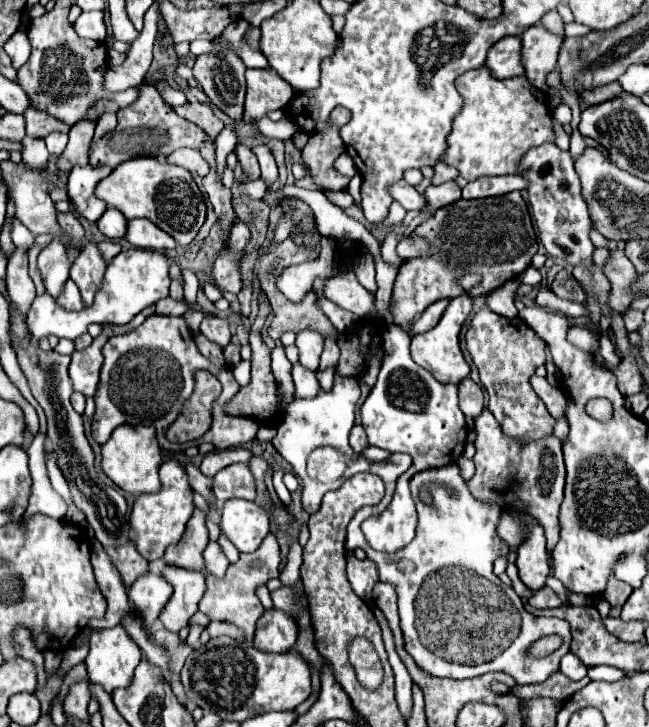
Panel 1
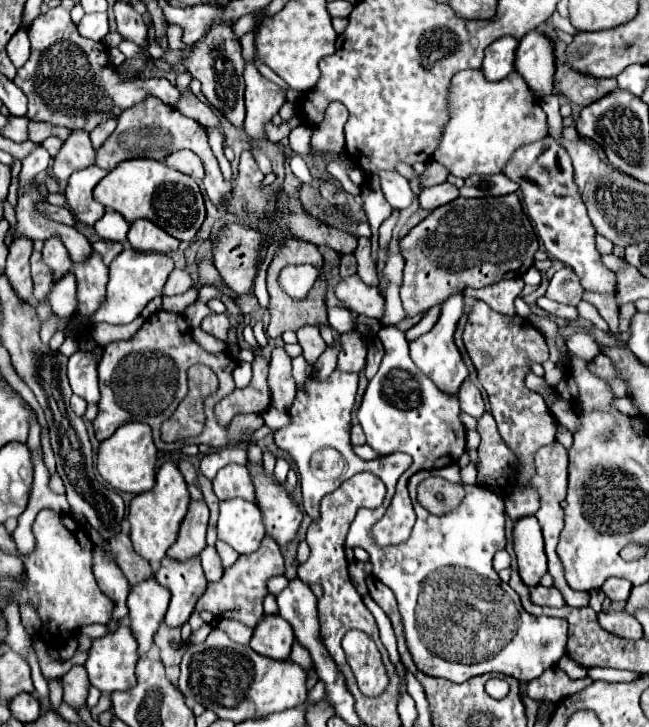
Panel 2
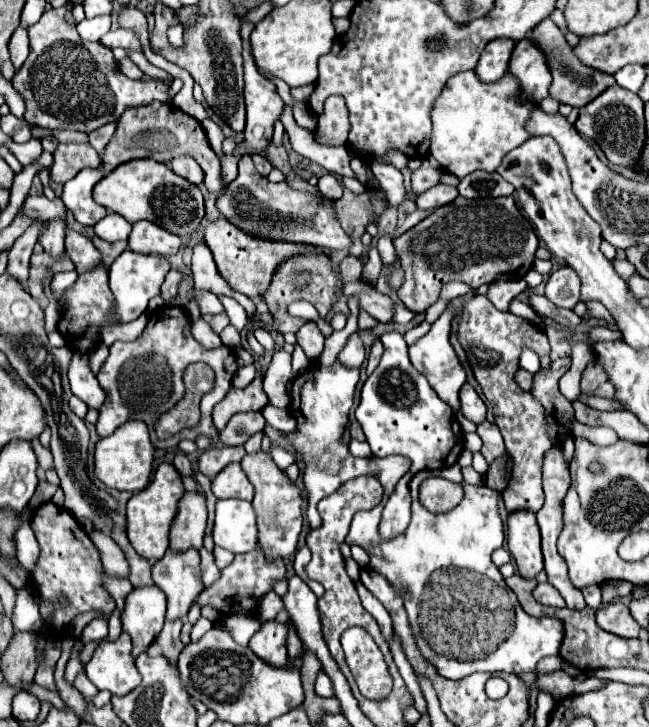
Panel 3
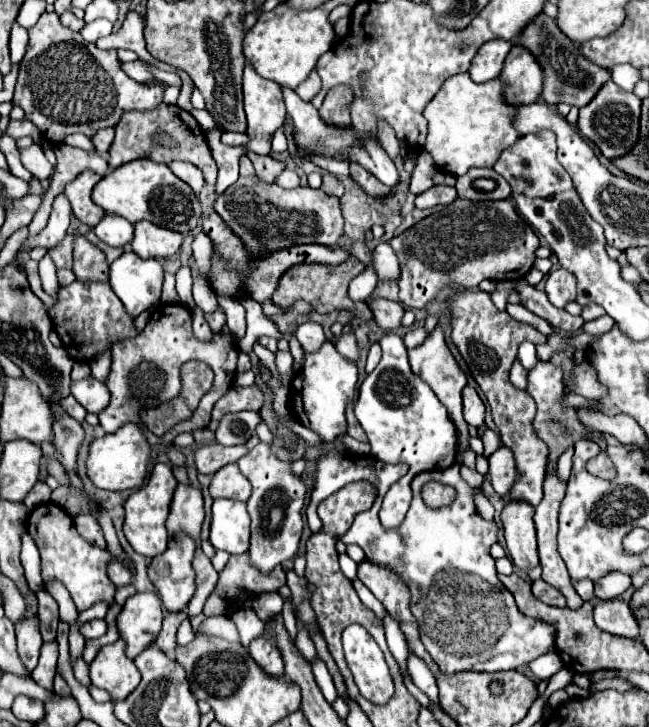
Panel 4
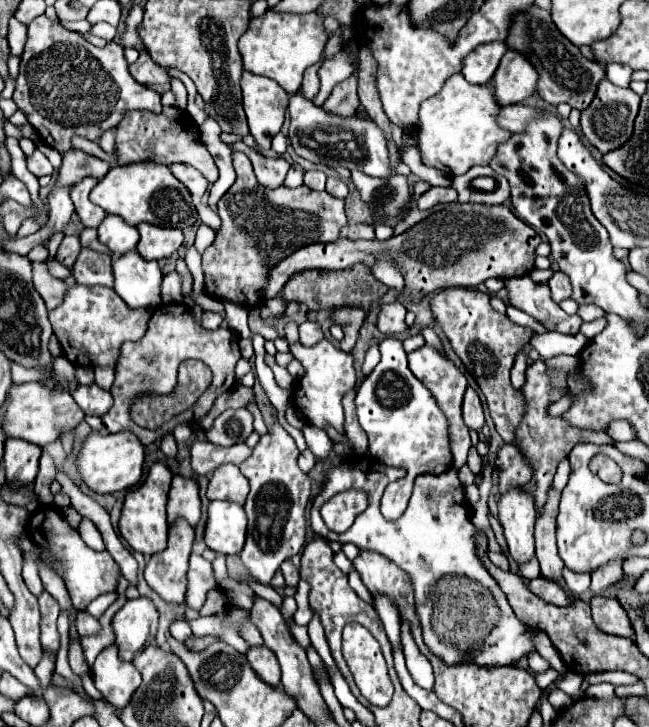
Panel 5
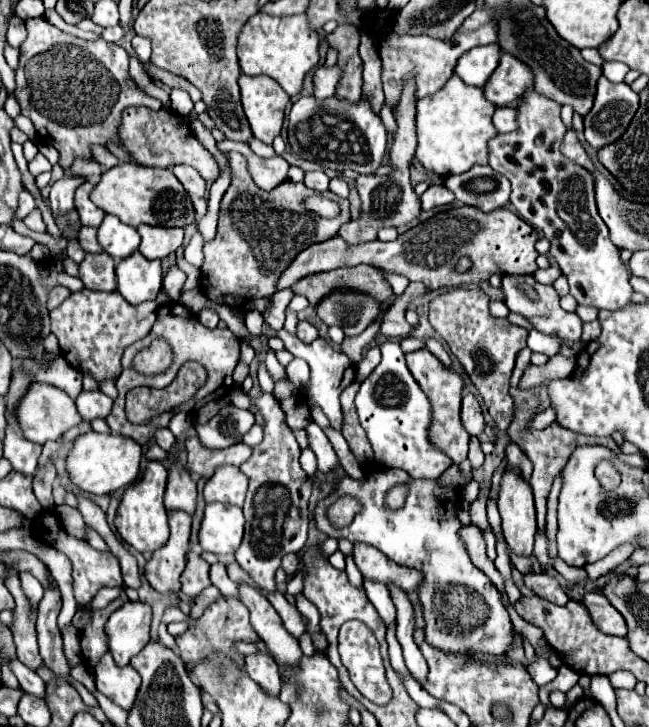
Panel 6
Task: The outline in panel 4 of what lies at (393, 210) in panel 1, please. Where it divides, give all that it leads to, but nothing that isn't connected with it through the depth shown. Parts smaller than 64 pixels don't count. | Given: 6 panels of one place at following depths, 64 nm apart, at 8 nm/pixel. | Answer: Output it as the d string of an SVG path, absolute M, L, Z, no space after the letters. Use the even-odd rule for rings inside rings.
M380 242L374 248L374 266L376 266L380 280L396 280L400 276L398 258L388 242Z

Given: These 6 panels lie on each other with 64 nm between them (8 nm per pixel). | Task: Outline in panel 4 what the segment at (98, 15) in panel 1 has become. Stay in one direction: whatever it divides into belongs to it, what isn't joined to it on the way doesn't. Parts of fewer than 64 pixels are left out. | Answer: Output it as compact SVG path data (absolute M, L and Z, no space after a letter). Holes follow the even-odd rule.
M104 18L94 20L94 22L88 22L88 24L84 24L84 28L80 30L80 34L84 36L84 40L88 40L88 42L96 42L98 38L108 36L110 32L112 32L112 22L110 22L110 20L104 20Z

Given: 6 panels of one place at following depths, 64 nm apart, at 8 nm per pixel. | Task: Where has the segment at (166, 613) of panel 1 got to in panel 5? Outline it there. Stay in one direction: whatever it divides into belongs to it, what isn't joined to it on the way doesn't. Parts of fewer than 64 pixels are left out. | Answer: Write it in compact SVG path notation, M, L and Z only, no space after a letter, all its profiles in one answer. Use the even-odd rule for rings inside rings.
M176 520L170 526L168 548L150 558L144 578L168 604L182 604L188 586L188 556L192 554L194 530L184 522Z

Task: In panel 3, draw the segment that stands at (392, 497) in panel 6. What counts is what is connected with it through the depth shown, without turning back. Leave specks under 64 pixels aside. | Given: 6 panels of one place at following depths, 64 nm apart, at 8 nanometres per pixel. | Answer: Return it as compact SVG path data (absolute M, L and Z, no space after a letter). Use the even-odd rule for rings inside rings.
M390 330L384 332L380 340L384 344L384 356L374 374L368 376L362 386L356 420L360 422L374 456L384 458L392 454L402 454L412 460L412 466L396 484L396 492L388 498L382 512L382 522L378 528L380 538L390 540L404 534L412 518L412 498L408 486L410 478L420 470L438 470L442 466L454 464L464 450L464 434L454 416L454 408L440 400L428 380L412 366L404 336L396 330Z

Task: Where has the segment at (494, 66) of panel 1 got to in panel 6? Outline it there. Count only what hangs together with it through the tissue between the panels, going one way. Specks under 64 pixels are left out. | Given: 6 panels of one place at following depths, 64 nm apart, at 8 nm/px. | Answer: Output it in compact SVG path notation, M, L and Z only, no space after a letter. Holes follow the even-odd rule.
M488 44L488 46L476 46L468 50L464 56L460 56L456 74L472 86L484 86L492 72L498 66L498 60L502 56L502 48L498 44Z

